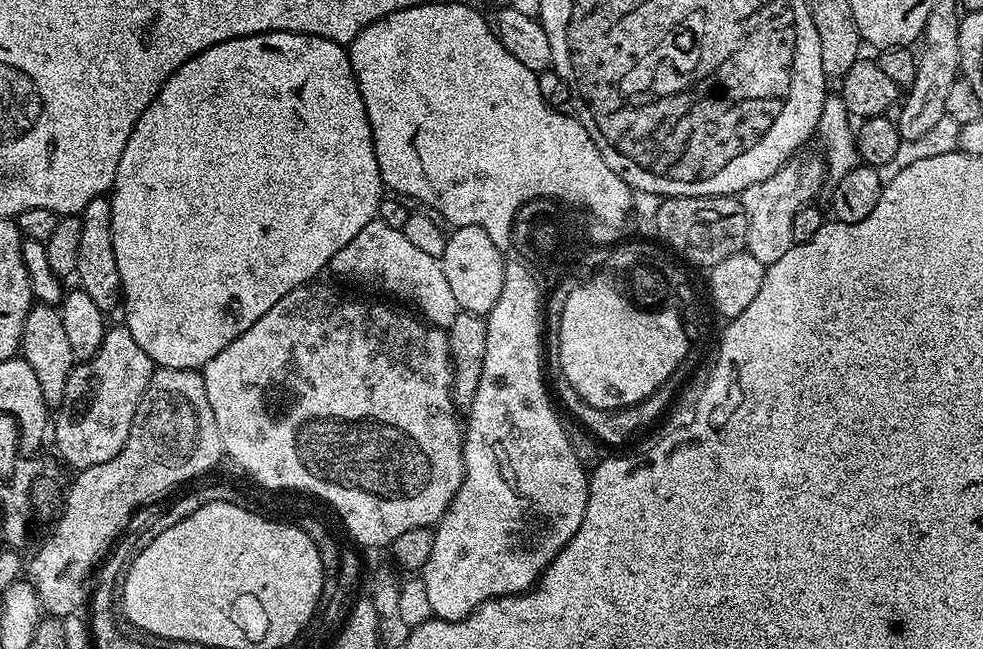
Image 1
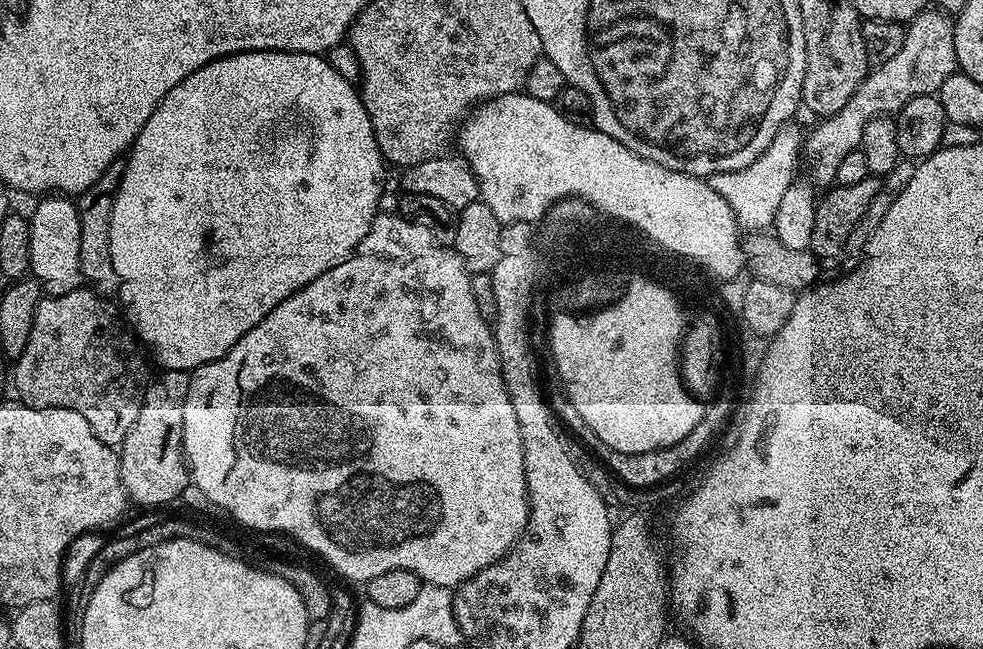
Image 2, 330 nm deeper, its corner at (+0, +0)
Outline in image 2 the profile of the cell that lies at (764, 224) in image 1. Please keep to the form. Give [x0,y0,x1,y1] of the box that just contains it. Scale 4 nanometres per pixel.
[802,10,957,186]

